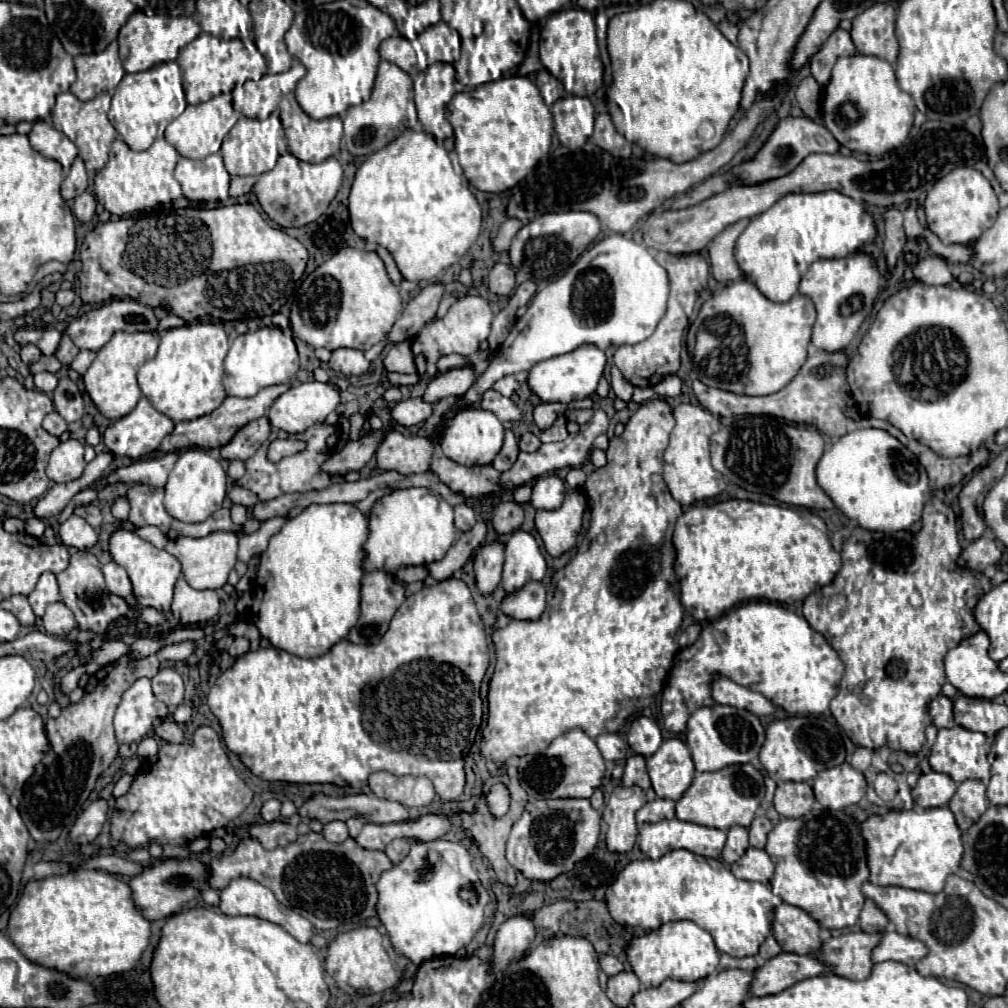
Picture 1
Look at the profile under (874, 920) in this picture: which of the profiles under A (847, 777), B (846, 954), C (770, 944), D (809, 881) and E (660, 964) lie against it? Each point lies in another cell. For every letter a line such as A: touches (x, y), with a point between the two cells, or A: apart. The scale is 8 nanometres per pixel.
A: apart
B: touches (869, 932)
C: apart
D: touches (860, 912)
E: apart

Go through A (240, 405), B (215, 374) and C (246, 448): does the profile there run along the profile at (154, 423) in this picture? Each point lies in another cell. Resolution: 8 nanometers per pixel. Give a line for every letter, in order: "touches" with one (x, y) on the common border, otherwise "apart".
A: touches (167, 437)
B: touches (156, 408)
C: apart

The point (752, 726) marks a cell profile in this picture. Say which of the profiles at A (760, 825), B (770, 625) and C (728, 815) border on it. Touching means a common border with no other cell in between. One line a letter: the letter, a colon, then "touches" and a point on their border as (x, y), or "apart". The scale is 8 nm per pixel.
A: apart
B: touches (693, 712)
C: touches (736, 764)

